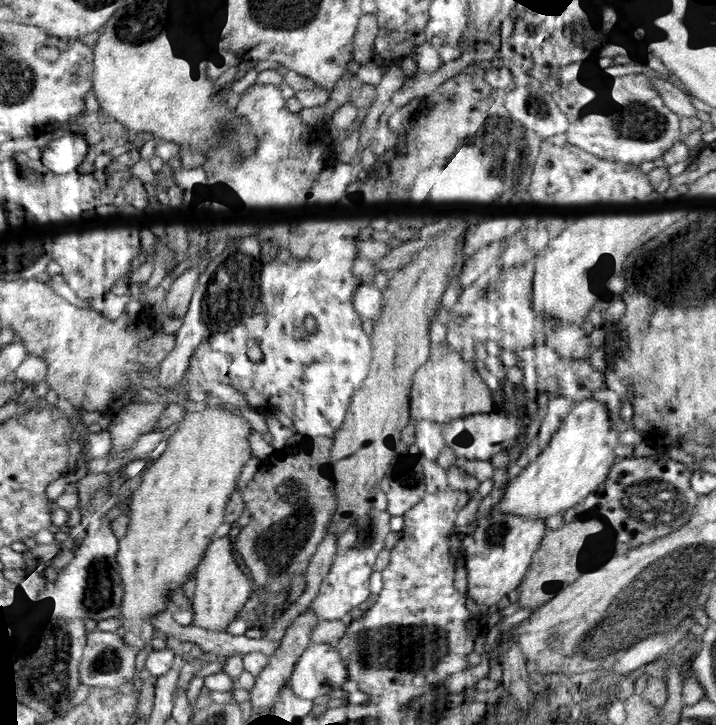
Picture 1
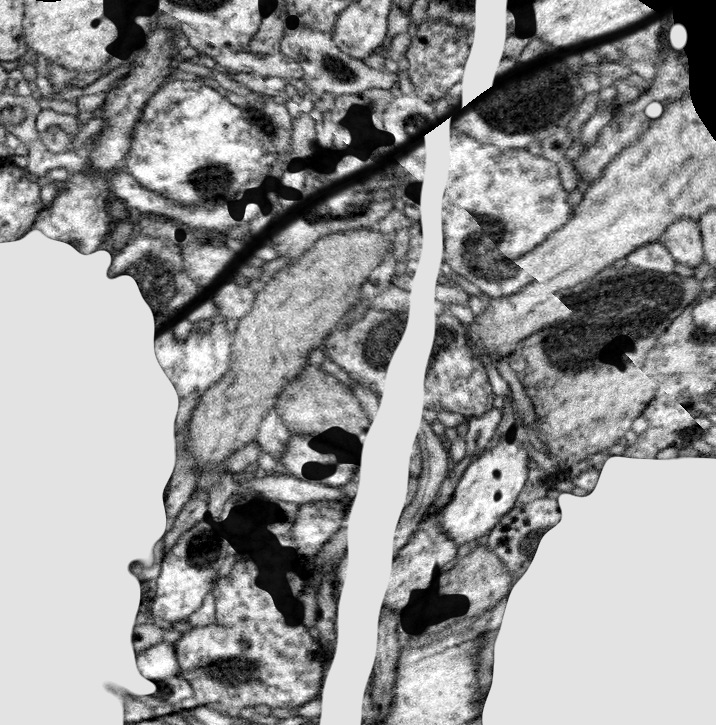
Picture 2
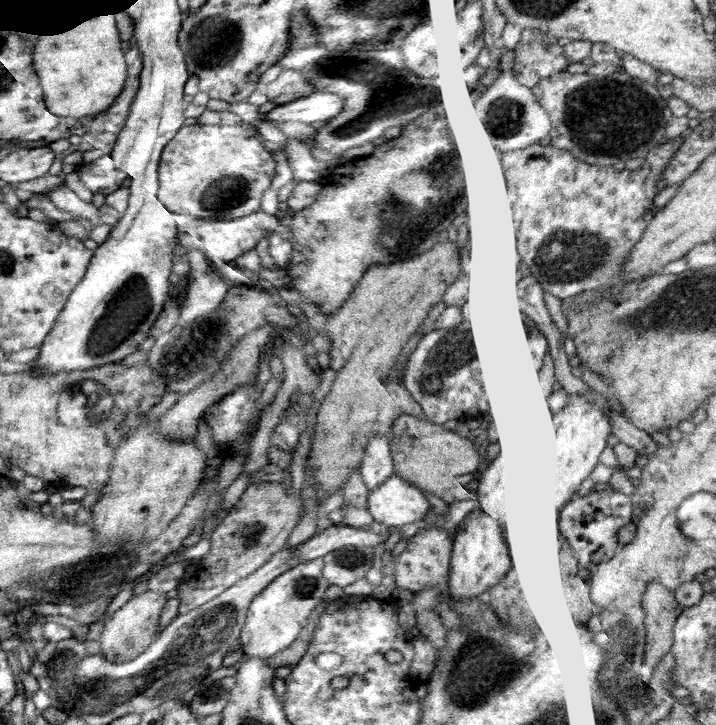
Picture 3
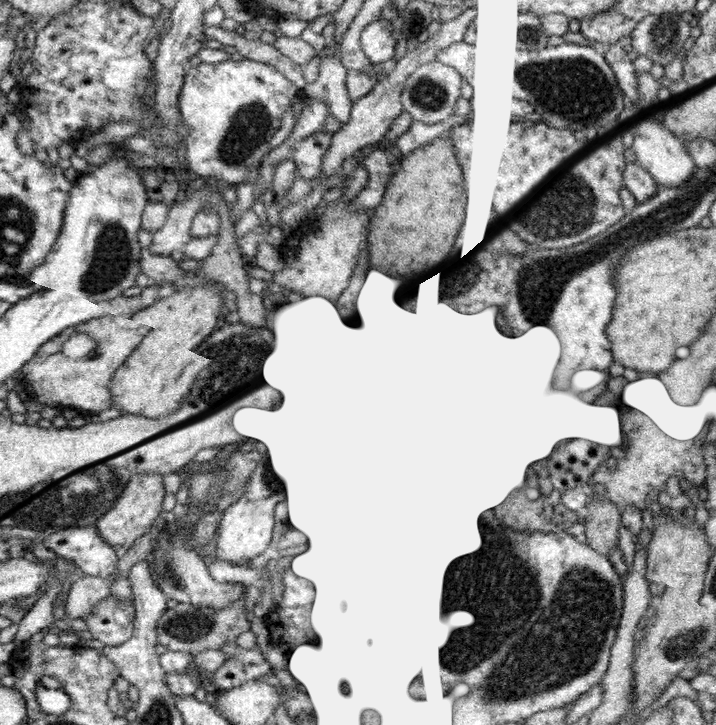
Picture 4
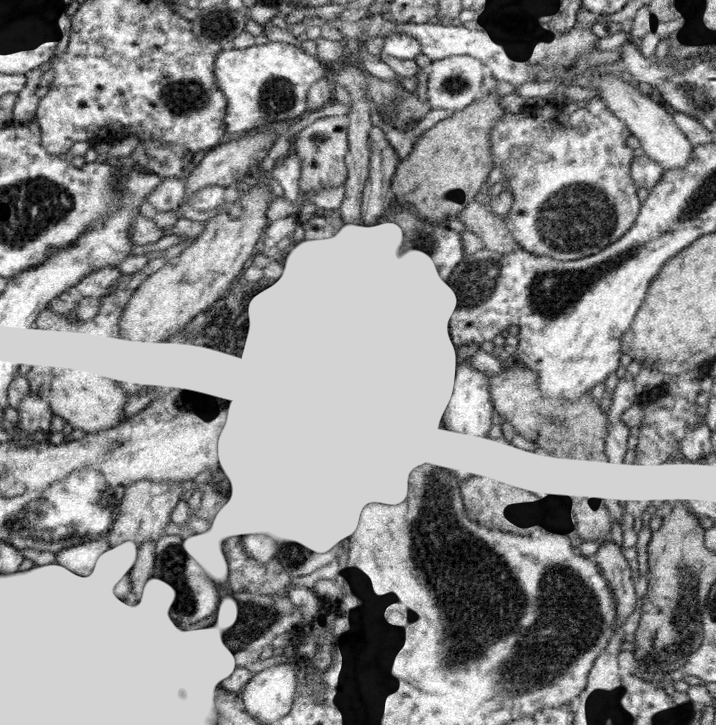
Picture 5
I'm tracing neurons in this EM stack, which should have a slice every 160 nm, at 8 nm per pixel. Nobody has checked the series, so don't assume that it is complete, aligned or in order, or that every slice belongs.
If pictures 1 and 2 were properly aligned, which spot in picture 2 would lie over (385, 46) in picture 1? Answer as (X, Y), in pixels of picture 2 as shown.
(293, 39)

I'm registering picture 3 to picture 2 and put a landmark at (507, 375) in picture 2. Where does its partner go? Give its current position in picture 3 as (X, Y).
(563, 369)

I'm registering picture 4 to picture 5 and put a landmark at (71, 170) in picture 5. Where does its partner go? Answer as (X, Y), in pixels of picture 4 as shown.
(49, 183)

